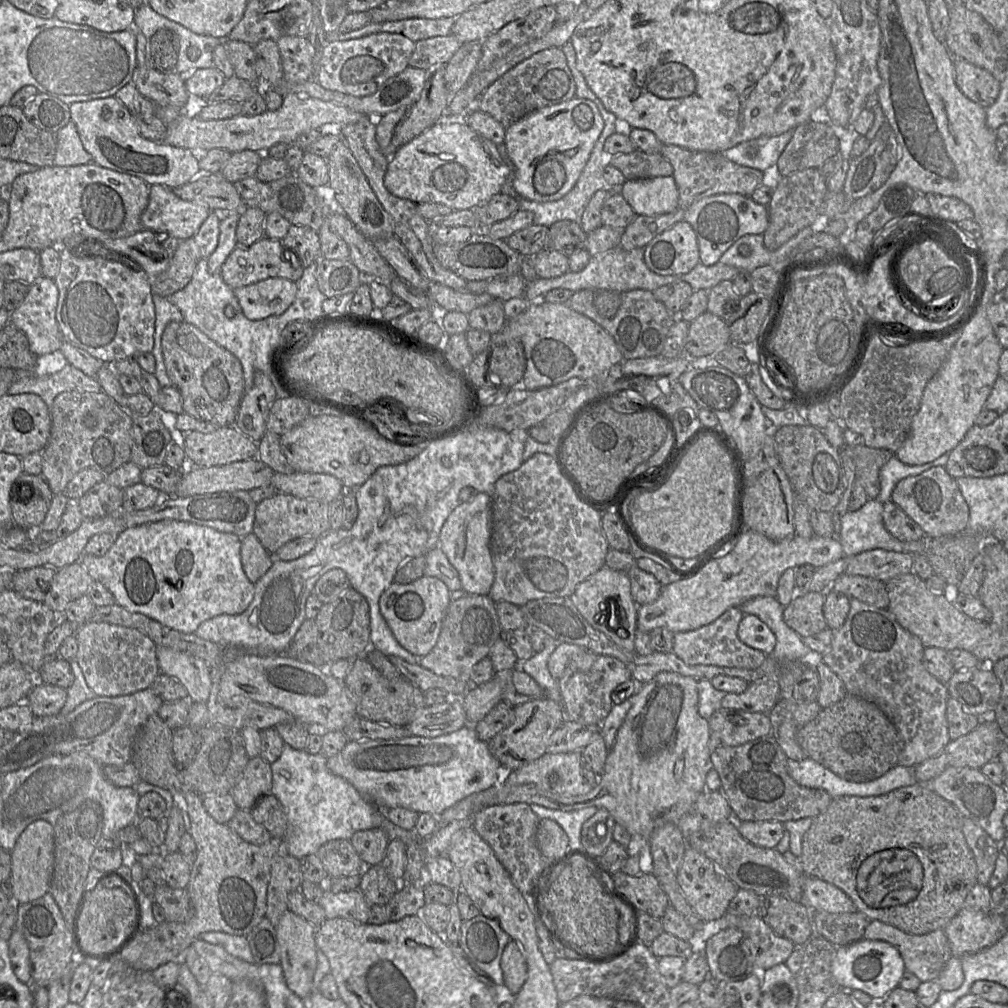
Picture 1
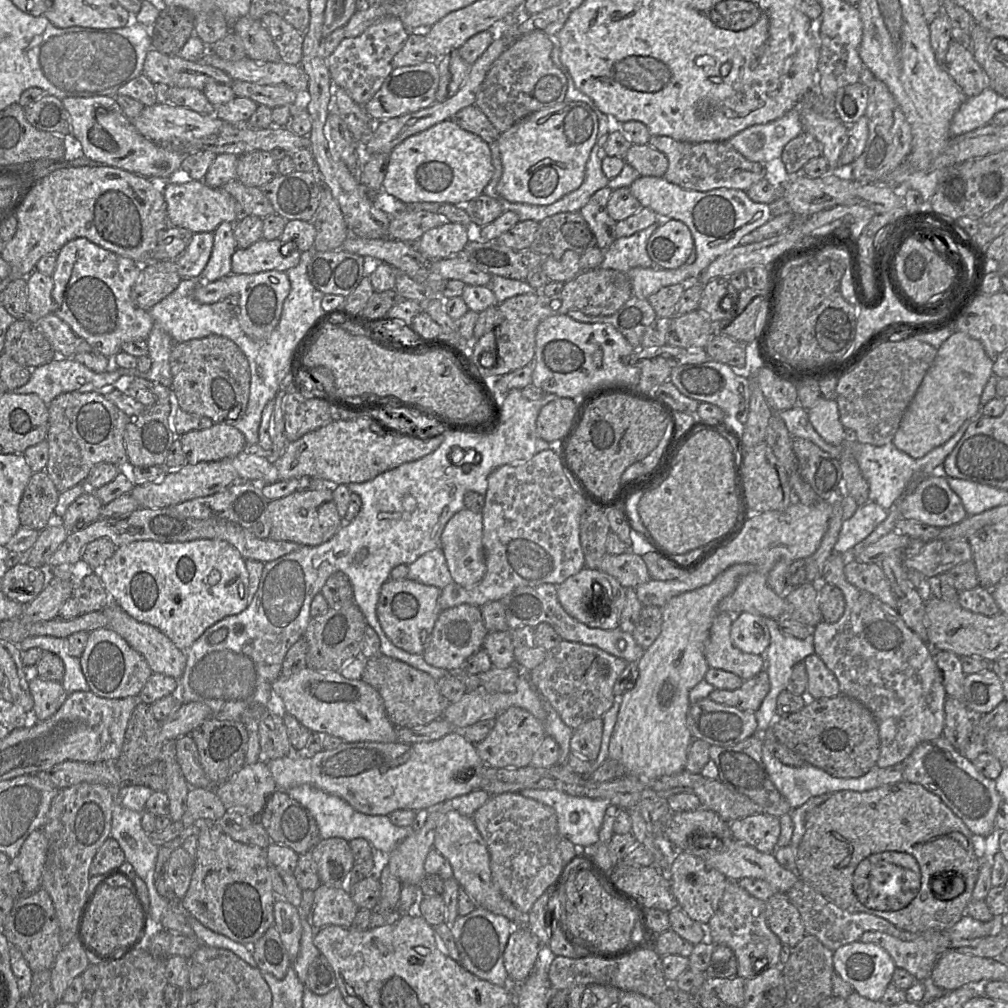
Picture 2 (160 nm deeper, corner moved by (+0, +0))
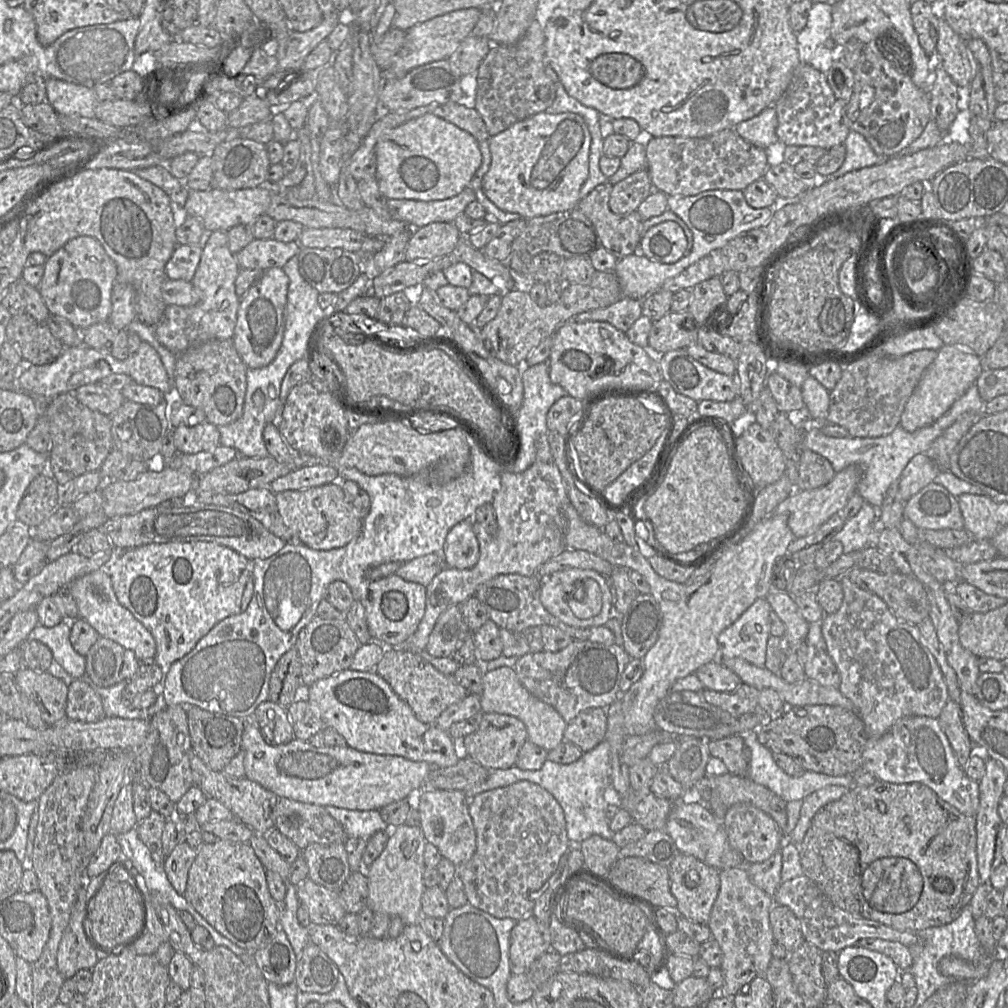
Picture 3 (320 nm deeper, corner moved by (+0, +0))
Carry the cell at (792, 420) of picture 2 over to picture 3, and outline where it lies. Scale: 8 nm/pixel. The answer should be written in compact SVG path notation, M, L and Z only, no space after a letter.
M976 384L969 389L951 406L951 408L933 424L914 432L907 432L900 425L884 437L878 438L835 438L822 433L822 425L812 424L807 415L794 416L799 419L799 429L802 429L801 451L809 449L825 457L832 465L835 473L845 469L847 466L857 464L863 469L863 477L857 486L857 492L865 502L878 510L883 504L889 487L900 479L902 472L908 463L919 454L926 453L931 444L948 427L950 427L962 414L983 414L985 402L981 399Z

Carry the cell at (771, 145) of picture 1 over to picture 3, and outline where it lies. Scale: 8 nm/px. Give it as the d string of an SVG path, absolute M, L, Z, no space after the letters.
M769 106L751 119L737 124L736 133L749 143L765 149L779 141L776 134L777 115L774 106Z

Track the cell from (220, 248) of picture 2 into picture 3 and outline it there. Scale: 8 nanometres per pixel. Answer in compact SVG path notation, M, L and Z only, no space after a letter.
M227 231L207 233L202 242L201 259L191 281L198 292L199 302L187 307L167 305L162 319L155 326L157 340L179 355L209 340L232 339L241 300L235 290L235 281L240 270L235 255L229 249Z

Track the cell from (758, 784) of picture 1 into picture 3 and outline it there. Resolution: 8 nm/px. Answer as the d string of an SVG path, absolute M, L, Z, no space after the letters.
M732 735L719 740L709 740L711 757L724 762L730 774L748 776L748 760L745 758L745 740L742 735Z

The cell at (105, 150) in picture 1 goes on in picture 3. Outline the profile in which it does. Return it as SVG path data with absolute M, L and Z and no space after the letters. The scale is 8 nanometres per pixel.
M48 78L43 84L46 100L59 115L95 118L99 100L93 88L56 78Z

